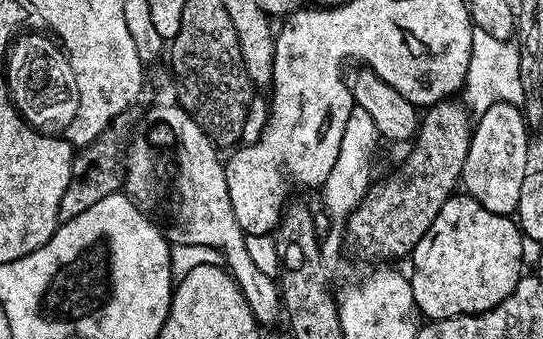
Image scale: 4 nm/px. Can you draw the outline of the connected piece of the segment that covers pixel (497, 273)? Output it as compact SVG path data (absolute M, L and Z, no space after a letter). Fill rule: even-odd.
M467 195L450 196L410 254L417 310L425 313L428 321L441 321L498 307L520 283L524 238L511 216L486 211L482 203Z

